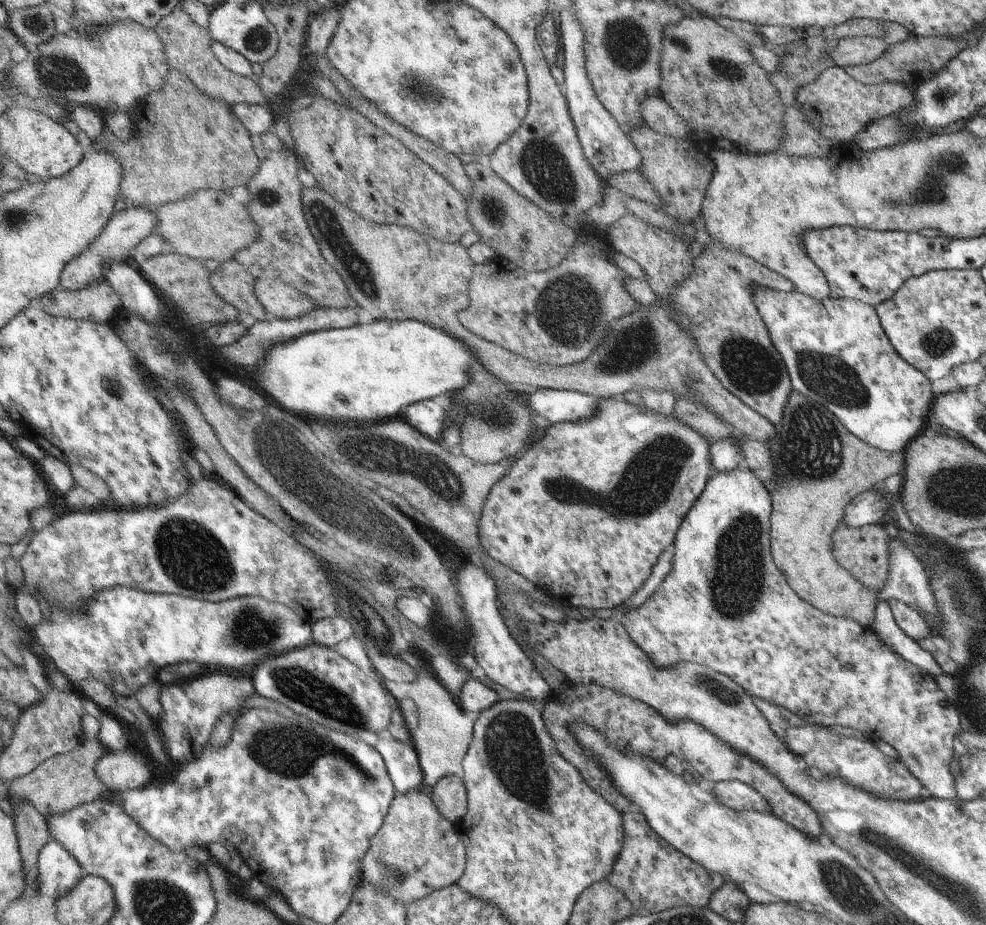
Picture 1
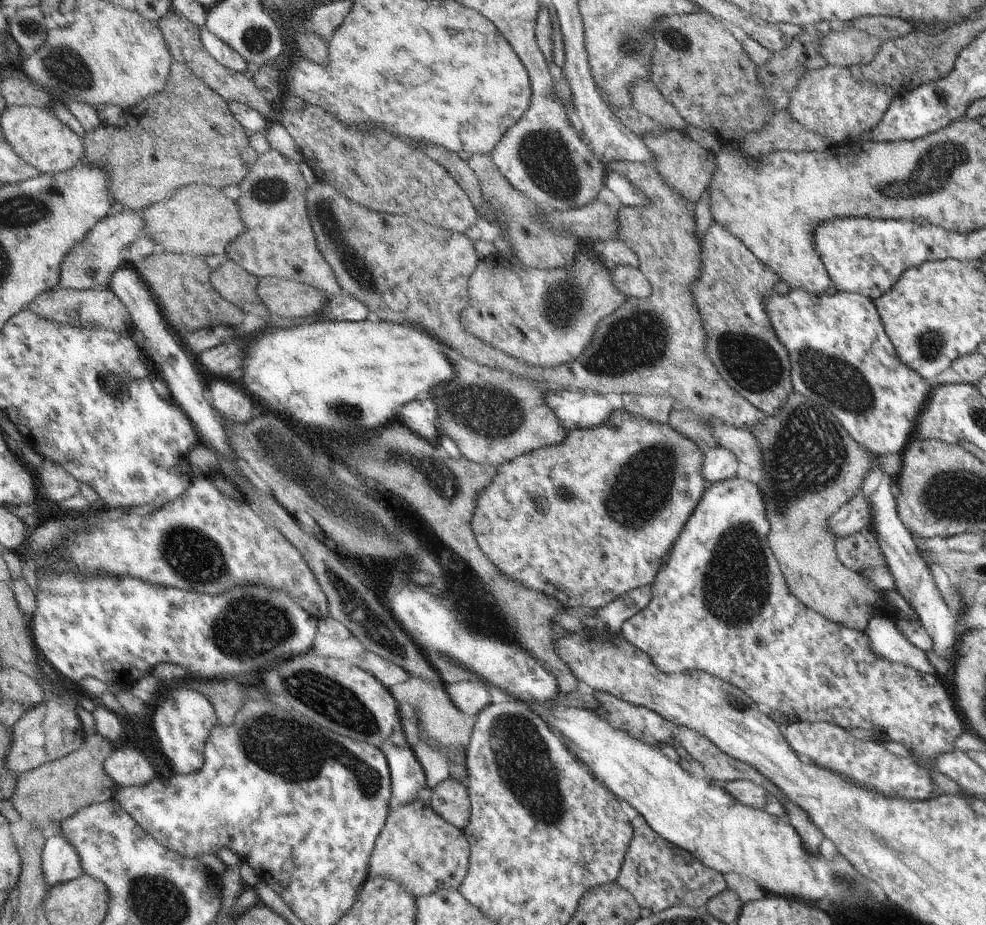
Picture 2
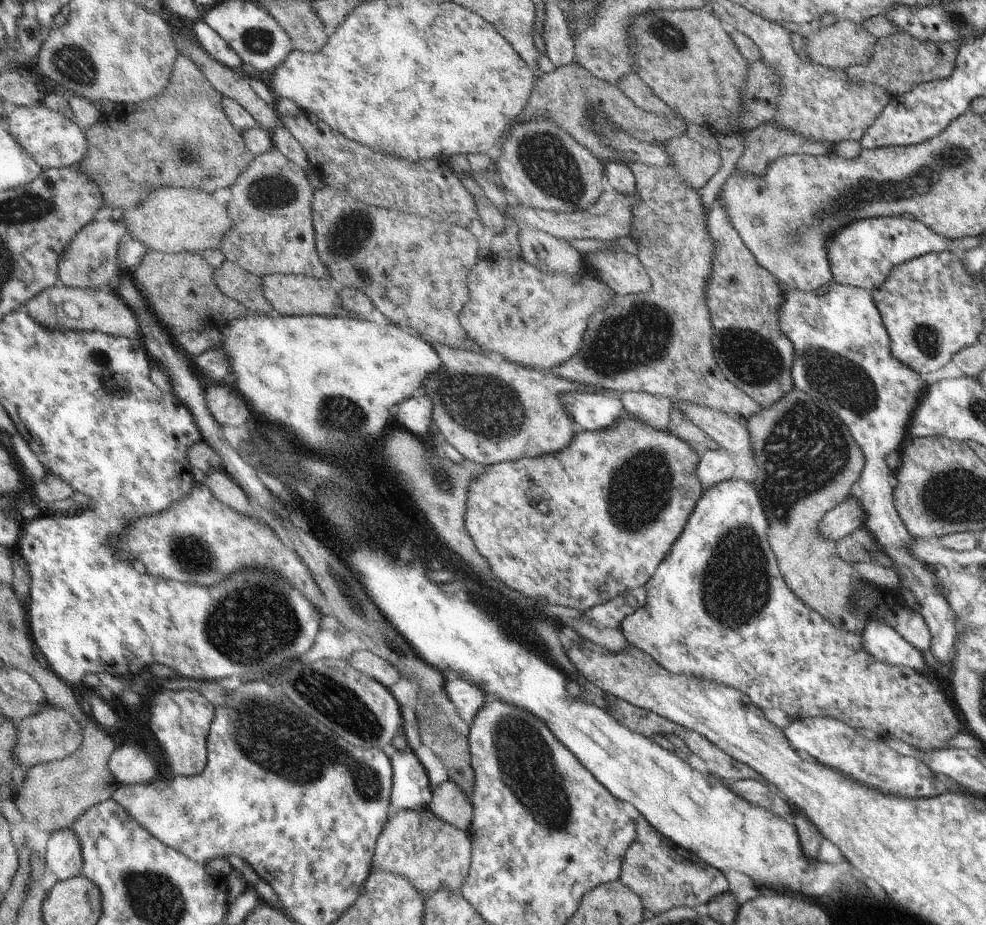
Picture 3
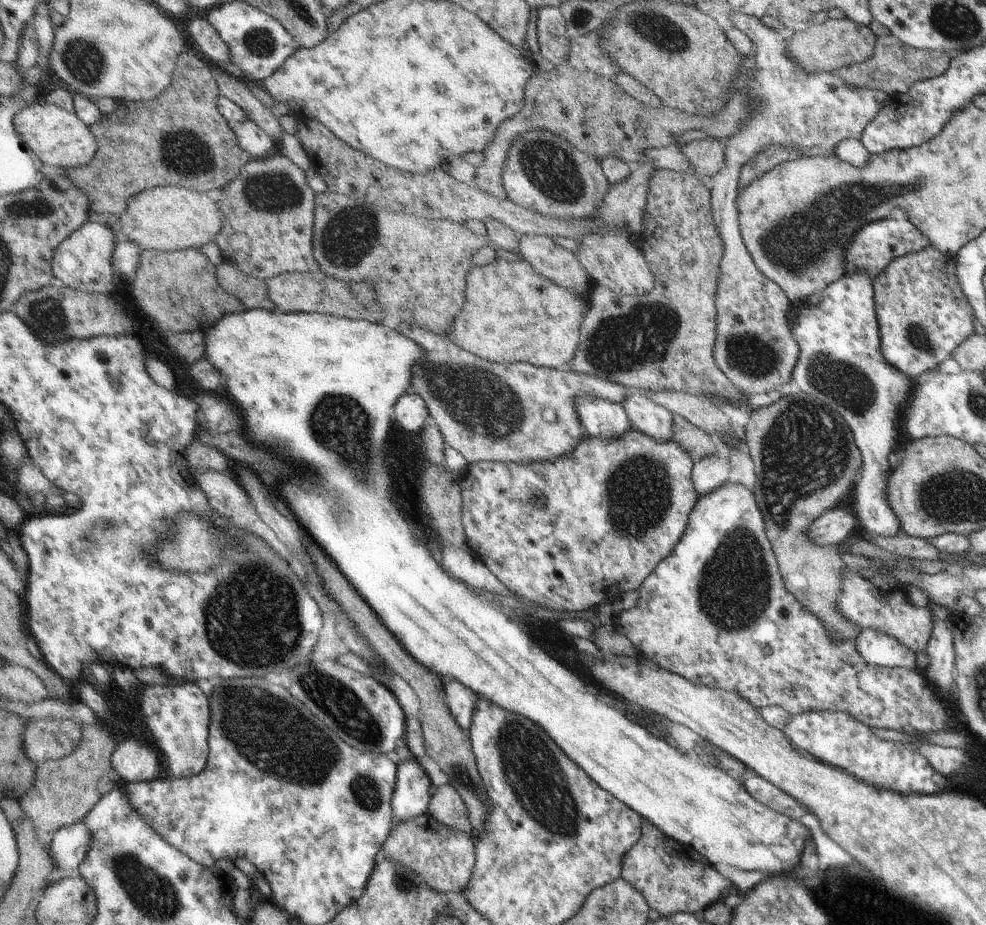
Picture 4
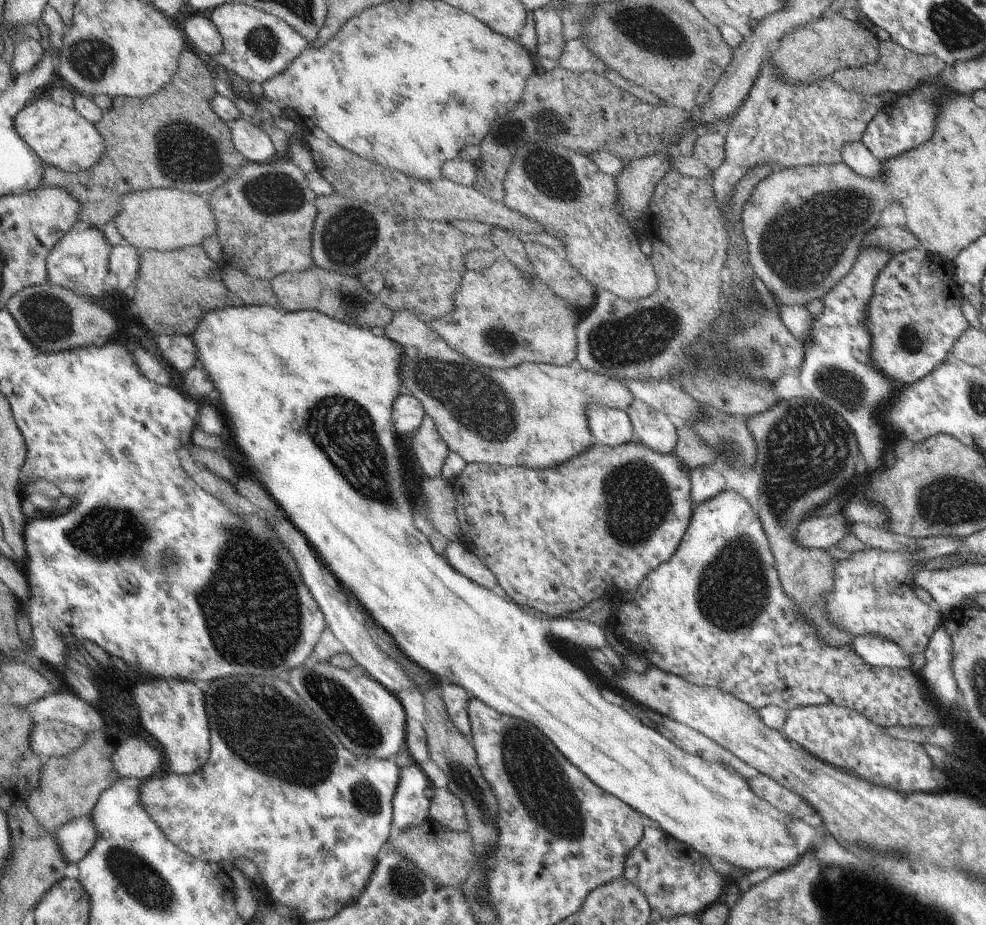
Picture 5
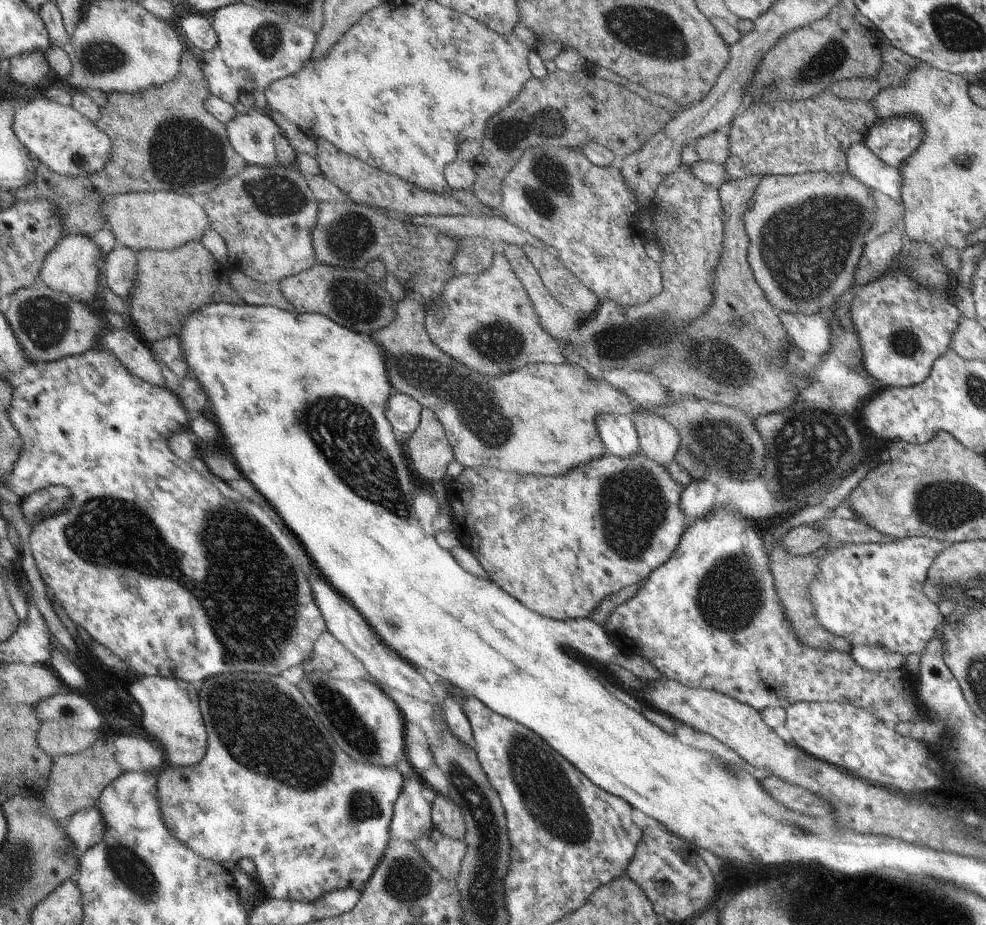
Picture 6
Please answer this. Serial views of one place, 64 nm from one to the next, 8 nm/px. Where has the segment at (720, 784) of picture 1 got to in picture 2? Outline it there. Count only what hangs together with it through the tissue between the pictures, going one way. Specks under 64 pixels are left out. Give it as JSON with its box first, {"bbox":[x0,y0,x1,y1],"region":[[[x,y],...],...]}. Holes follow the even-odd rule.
{"bbox":[723,779,786,820],"region":[[[737,779],[725,783],[723,790],[729,792],[729,796],[732,796],[736,803],[754,809],[761,809],[766,813],[771,813],[773,816],[785,818],[786,820],[780,802],[759,785],[743,779]]]}

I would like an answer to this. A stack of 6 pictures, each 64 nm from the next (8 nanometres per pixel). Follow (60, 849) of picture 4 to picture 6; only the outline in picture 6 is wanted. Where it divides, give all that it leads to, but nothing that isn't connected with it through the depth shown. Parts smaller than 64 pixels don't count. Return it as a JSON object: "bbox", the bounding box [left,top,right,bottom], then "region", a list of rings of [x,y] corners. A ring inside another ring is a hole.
{"bbox":[65,805,107,856],"region":[[[97,805],[91,809],[79,811],[67,820],[65,830],[78,854],[82,856],[89,847],[99,844],[104,839],[107,830],[106,820]]]}

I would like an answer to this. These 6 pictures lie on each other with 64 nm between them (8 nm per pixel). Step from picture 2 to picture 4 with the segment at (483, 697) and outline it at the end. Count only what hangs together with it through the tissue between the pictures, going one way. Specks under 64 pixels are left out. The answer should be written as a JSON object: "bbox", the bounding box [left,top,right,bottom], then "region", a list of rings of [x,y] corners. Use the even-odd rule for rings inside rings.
{"bbox":[442,679,479,732],"region":[[[443,679],[442,685],[443,701],[455,722],[467,732],[471,726],[472,712],[475,711],[479,697],[470,688],[465,688],[464,684],[457,684],[455,680]]]}

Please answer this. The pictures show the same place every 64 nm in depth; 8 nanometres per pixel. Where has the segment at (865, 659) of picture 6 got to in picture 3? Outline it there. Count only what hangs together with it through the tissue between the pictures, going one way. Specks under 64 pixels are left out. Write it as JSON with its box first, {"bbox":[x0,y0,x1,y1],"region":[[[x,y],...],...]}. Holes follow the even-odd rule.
{"bbox":[861,619,933,672],"region":[[[879,619],[867,620],[861,638],[866,652],[879,662],[887,663],[891,667],[914,668],[917,672],[933,672],[925,665],[920,651],[907,644],[900,634]]]}

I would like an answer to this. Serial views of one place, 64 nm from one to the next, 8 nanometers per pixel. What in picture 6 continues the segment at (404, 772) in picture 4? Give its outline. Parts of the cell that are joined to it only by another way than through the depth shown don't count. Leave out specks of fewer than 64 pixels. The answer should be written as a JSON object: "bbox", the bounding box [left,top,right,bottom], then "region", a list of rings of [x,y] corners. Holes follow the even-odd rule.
{"bbox":[391,770,432,843],"region":[[[411,770],[409,776],[403,780],[403,788],[398,792],[398,797],[395,799],[395,812],[393,813],[393,820],[391,820],[391,834],[397,840],[409,843],[420,837],[423,832],[427,832],[432,827],[430,821],[430,803],[423,798],[421,790],[425,786],[421,776]]]}

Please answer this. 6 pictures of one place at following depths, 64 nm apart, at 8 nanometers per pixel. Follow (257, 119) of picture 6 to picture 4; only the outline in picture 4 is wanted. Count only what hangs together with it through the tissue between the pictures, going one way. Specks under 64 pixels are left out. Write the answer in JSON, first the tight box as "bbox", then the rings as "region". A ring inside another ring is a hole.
{"bbox":[236,121,278,159],"region":[[[245,121],[236,125],[241,146],[249,151],[253,158],[260,159],[275,154],[278,146],[268,132],[265,132],[255,121]]]}

